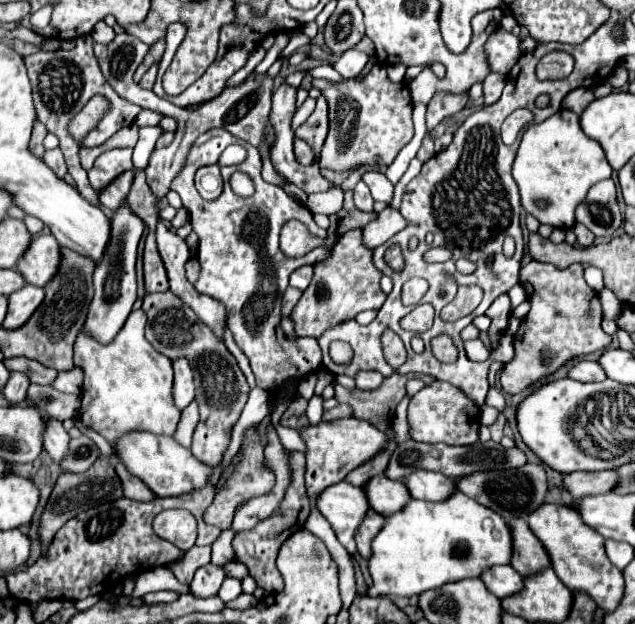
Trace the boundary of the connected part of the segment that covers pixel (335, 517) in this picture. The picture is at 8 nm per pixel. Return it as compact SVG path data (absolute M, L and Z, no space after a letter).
M345 481L335 483L321 493L317 507L323 513L323 517L331 523L339 543L351 555L355 555L353 533L357 533L357 525L365 521L365 513L369 513L371 509L365 497L365 489L353 487Z

